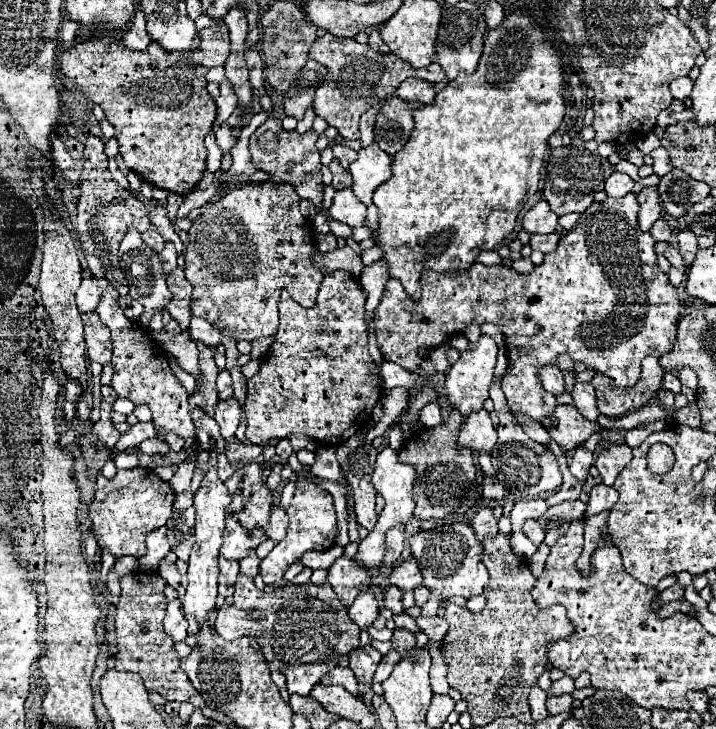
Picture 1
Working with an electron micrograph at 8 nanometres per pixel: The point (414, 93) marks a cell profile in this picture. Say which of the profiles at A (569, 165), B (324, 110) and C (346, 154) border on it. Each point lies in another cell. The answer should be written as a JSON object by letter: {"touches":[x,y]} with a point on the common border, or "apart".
{"A":"apart","B":{"touches":[411,77]},"C":"apart"}

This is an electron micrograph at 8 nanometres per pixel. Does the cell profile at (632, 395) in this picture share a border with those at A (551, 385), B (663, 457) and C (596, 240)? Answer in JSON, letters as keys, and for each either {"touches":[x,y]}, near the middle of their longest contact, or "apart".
{"A":"apart","B":"apart","C":{"touches":[633,383]}}

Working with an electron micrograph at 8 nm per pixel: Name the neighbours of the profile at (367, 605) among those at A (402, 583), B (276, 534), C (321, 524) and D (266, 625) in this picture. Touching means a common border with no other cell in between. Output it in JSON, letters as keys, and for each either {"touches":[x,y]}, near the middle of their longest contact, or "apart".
{"A":"apart","B":"apart","C":"apart","D":{"touches":[352,620]}}

